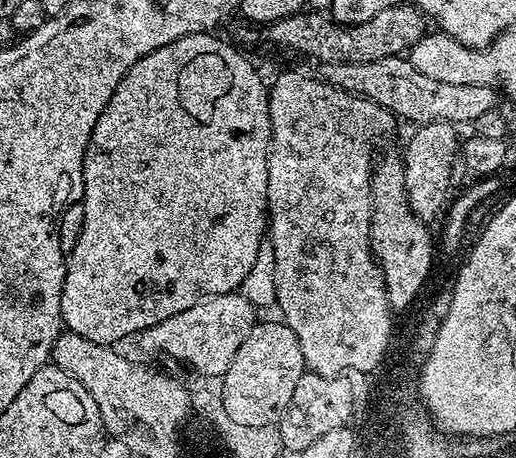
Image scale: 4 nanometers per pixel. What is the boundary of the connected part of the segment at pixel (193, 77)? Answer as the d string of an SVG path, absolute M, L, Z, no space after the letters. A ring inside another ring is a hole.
M204 32L202 34L186 34L183 38L173 40L169 44L165 44L161 48L157 48L153 52L149 52L145 56L141 56L134 64L127 69L125 76L121 80L121 84L117 84L117 88L113 92L113 96L109 100L109 104L101 112L101 116L97 120L97 124L91 133L91 139L87 145L87 151L83 157L83 197L81 205L83 205L83 223L79 226L79 235L75 238L75 247L70 247L69 253L66 255L67 275L63 281L63 291L61 292L61 312L63 313L64 327L70 333L77 336L85 336L85 340L93 340L102 346L119 344L122 338L138 336L144 330L148 330L151 326L161 324L161 320L169 320L173 316L177 316L181 312L185 312L185 308L193 308L193 304L197 304L203 298L209 298L213 294L230 294L238 291L242 287L245 276L249 276L249 268L253 268L253 264L257 264L257 252L265 245L265 231L268 229L267 224L267 145L271 139L271 121L268 119L267 95L268 87L263 86L263 78L255 71L255 66L246 58L242 49L236 48L230 41L222 42L219 38L214 38L214 33Z

